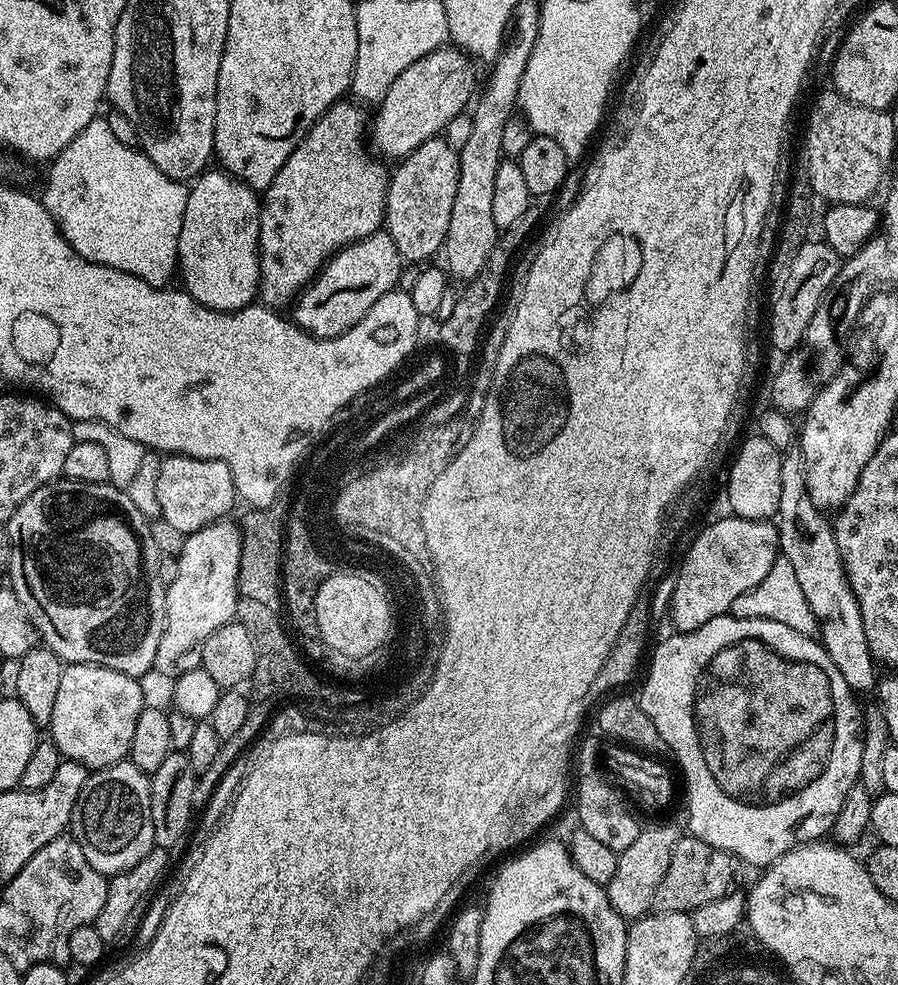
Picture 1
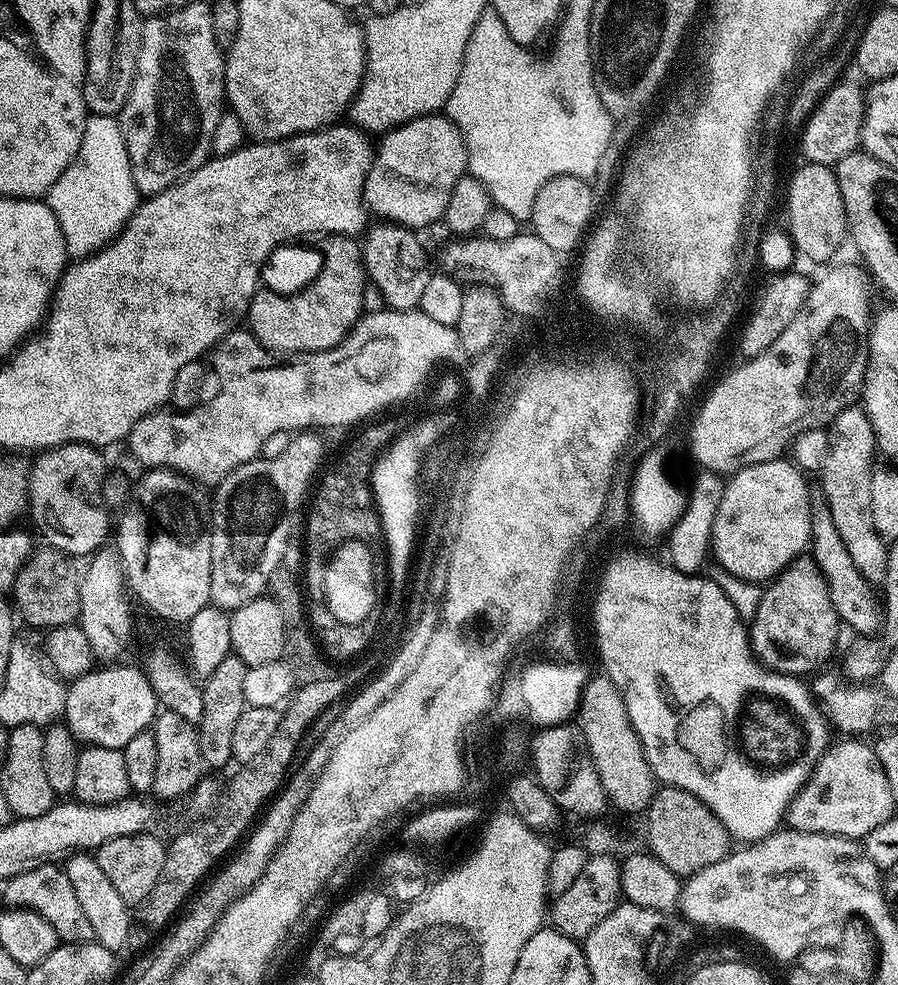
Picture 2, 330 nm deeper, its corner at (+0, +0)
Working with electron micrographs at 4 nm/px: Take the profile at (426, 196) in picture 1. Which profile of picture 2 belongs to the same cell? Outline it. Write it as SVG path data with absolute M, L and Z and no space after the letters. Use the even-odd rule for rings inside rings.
M391 222L374 224L367 229L362 240L364 271L368 273L371 284L382 290L384 303L389 309L415 309L422 298L422 289L434 275L433 269L428 269L428 256L424 253L419 238L416 237L419 235L413 229L404 228L400 224Z

